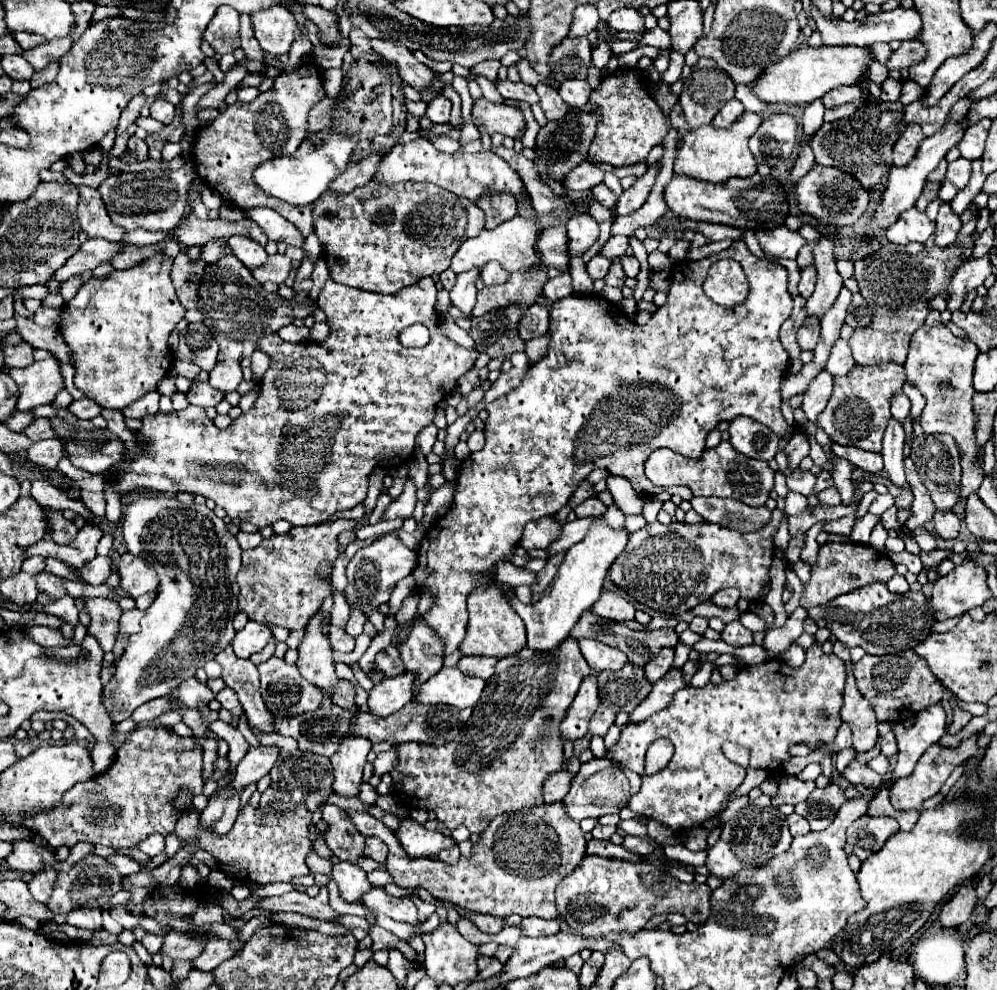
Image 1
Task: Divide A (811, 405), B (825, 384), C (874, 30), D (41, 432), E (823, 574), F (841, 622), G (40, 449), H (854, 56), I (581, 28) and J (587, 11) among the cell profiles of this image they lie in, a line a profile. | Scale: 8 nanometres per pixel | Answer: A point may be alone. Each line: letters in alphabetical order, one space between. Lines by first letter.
A B
C
D
E
F
G
H
I J

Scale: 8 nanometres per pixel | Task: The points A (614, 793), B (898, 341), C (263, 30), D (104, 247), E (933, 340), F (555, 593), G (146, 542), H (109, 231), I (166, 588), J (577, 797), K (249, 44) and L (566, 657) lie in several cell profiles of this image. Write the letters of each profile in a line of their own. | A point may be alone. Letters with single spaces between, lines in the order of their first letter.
A J
B
C
D
E
F
G I
H
K
L

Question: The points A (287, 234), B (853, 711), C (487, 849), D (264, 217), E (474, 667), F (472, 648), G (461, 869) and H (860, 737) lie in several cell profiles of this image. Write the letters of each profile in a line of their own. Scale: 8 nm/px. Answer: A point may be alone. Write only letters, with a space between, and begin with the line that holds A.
A D
B H
C G
E
F

